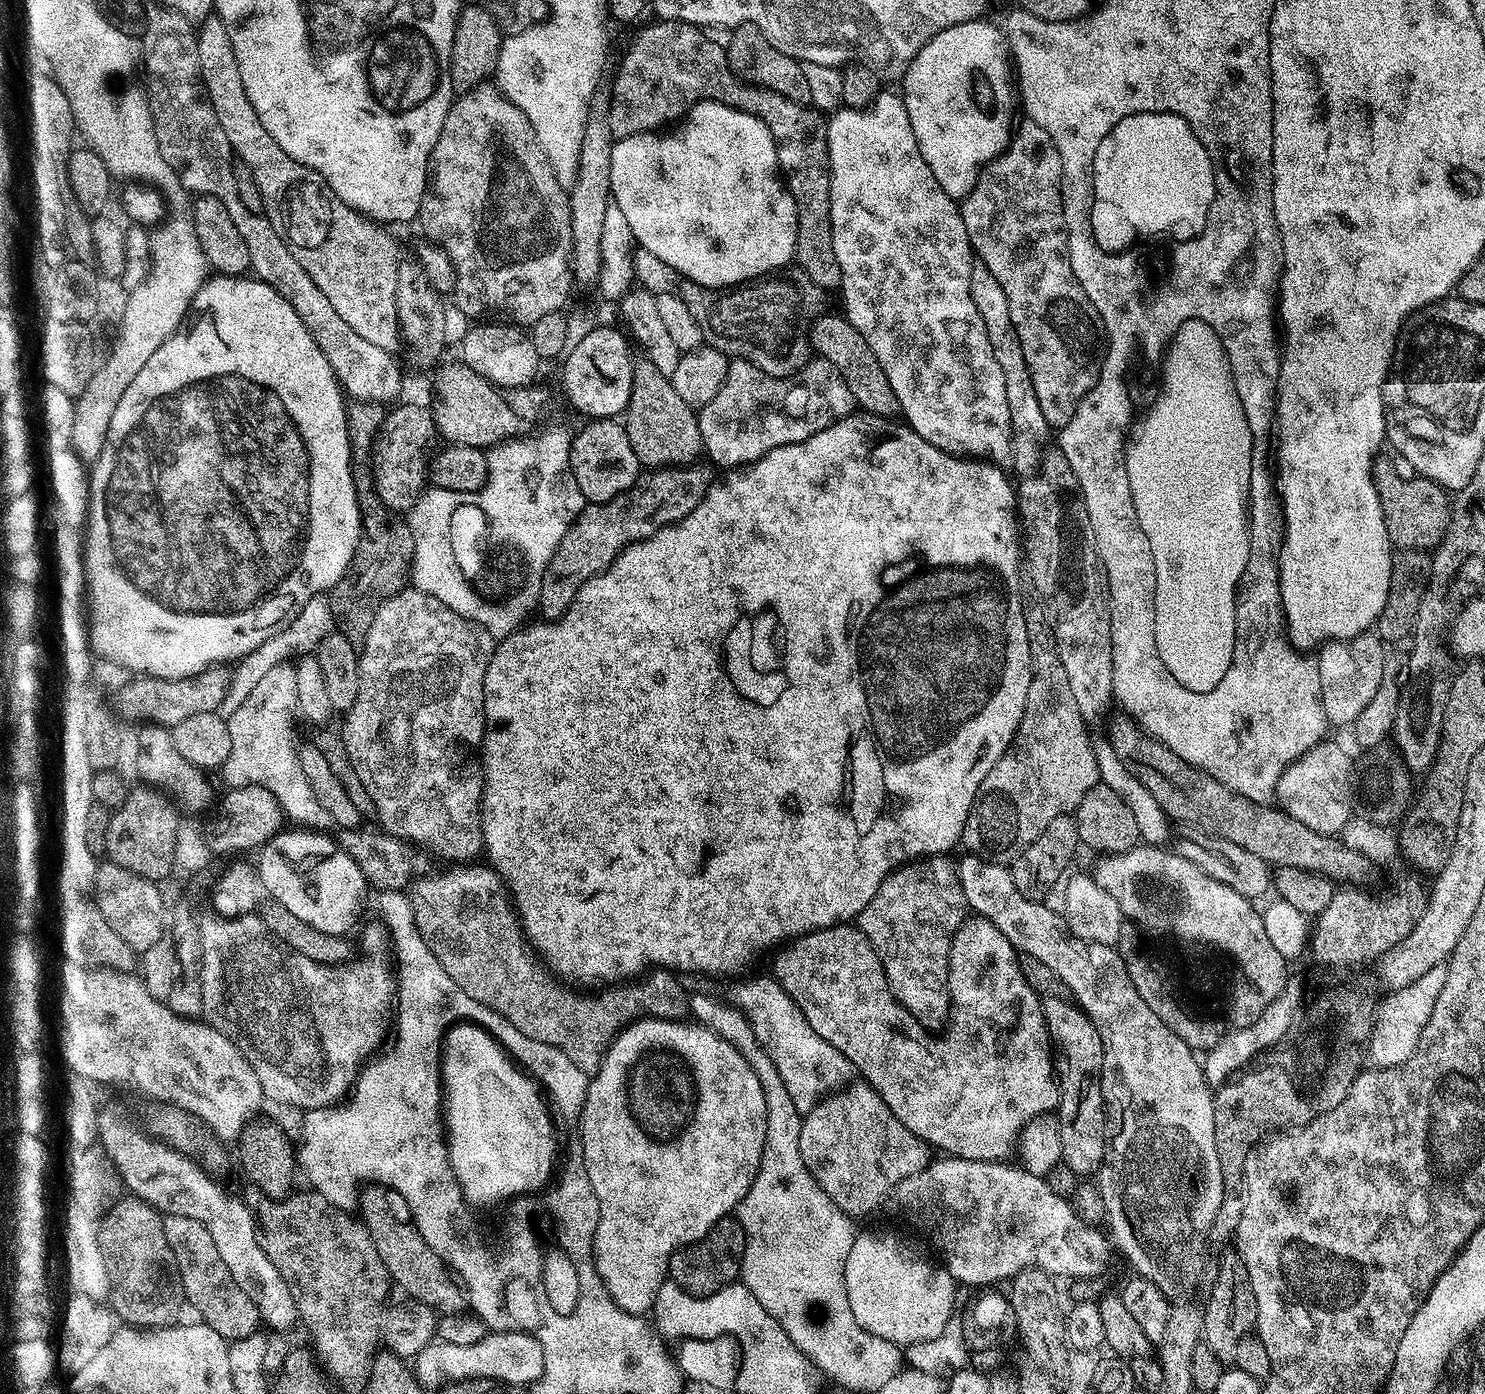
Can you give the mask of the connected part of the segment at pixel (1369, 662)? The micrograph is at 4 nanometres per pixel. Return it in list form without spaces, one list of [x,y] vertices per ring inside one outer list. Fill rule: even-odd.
[[[1365,634],[1355,636],[1353,640],[1329,640],[1319,649],[1320,656],[1315,657],[1320,675],[1320,701],[1329,725],[1355,725],[1358,714],[1366,710],[1366,702],[1374,698],[1382,682],[1386,659],[1385,641],[1379,635]]]

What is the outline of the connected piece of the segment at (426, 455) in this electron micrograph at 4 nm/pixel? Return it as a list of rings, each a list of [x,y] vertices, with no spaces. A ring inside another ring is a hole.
[[[403,404],[396,406],[401,406],[401,408],[393,407],[387,413],[379,432],[376,433],[375,444],[372,445],[372,474],[376,480],[376,493],[380,501],[390,511],[397,514],[407,513],[408,509],[418,502],[420,493],[425,491],[426,477],[430,472],[430,451],[428,452],[428,447],[431,446],[432,439],[437,439],[438,436],[432,413],[425,405],[423,408],[420,404]]]

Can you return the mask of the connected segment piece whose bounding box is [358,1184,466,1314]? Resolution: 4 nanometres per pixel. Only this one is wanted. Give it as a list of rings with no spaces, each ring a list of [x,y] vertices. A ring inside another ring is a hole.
[[[372,1184],[359,1193],[358,1212],[378,1246],[391,1279],[395,1283],[397,1280],[409,1292],[407,1295],[411,1299],[435,1308],[440,1314],[465,1311],[465,1289],[458,1283],[444,1259],[430,1247],[412,1223],[412,1211],[402,1194],[392,1188],[385,1188],[383,1184]]]

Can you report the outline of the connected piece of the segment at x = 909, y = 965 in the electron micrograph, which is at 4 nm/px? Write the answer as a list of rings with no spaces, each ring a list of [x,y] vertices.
[[[944,854],[925,856],[892,869],[878,886],[878,894],[870,898],[870,902],[858,917],[860,933],[872,943],[882,962],[882,970],[888,979],[888,988],[896,995],[898,1003],[906,1011],[911,1012],[912,1017],[925,1030],[936,1030],[932,1029],[936,1027],[939,1029],[950,1015],[948,963],[952,939],[970,912],[957,865],[953,861],[951,864],[948,859],[949,857]]]

